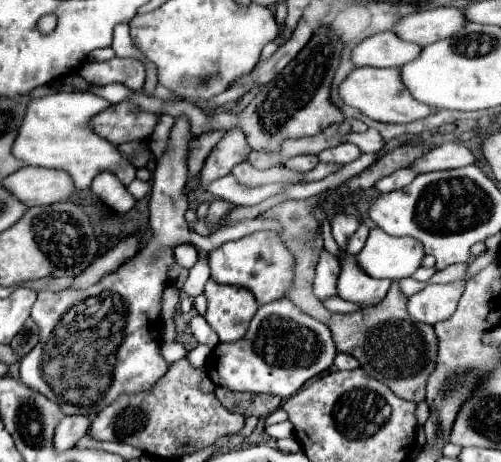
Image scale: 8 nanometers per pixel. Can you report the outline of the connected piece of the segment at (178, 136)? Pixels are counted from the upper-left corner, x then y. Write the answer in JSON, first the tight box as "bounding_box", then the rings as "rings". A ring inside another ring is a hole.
{"bounding_box":[21,118,279,416],"rings":[[[177,118],[171,130],[167,152],[157,160],[153,172],[153,190],[149,198],[153,238],[147,246],[123,264],[115,274],[85,290],[39,292],[31,308],[31,318],[39,326],[39,344],[21,360],[21,380],[33,390],[43,392],[57,402],[65,414],[91,416],[109,406],[121,392],[149,390],[165,370],[167,362],[161,356],[161,338],[153,332],[153,318],[159,318],[161,294],[169,284],[167,268],[173,264],[173,248],[177,244],[192,243],[210,252],[221,244],[237,240],[260,230],[279,230],[273,220],[245,219],[221,226],[209,236],[191,232],[185,222],[187,212],[187,142],[191,140],[189,124]]]}

